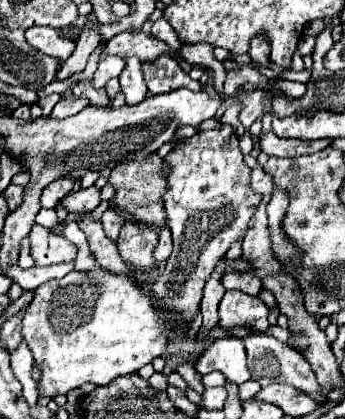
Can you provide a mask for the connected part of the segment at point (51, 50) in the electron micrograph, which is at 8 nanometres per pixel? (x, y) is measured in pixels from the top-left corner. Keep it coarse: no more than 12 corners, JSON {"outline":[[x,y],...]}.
{"outline":[[52,27],[26,29],[26,41],[46,55],[68,59],[76,47]]}

